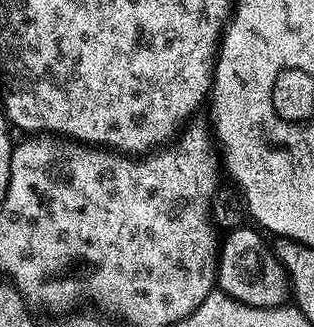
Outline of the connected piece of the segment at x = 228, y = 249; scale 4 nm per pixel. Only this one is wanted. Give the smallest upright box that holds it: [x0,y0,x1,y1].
[217,225,291,307]

